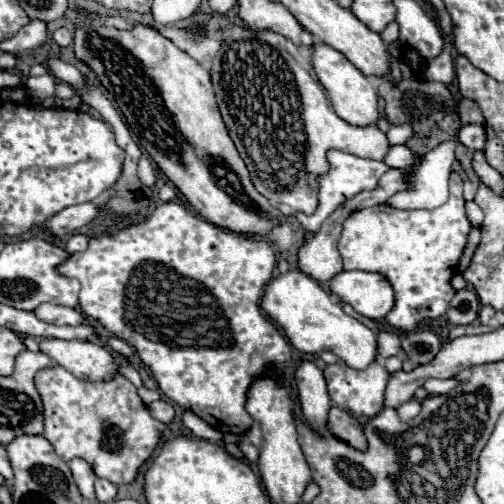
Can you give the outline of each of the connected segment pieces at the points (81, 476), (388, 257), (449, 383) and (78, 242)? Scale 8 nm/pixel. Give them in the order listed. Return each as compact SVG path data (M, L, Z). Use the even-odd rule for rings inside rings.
M78 457L72 459L68 465L70 465L70 469L72 469L72 475L74 475L74 481L76 481L80 493L82 493L88 501L94 501L96 495L94 495L92 487L94 487L96 475L94 475L92 467L90 467L84 459L78 459Z
M452 173L450 175L450 199L430 211L404 211L392 205L378 205L354 211L342 225L342 235L338 241L338 251L344 259L344 269L360 269L360 271L378 271L388 277L390 285L396 293L396 307L388 315L388 323L402 331L412 331L418 321L430 317L436 319L446 313L450 299L454 297L454 289L448 285L448 279L456 273L458 259L466 245L466 237L470 231L470 221L464 213L464 197L462 197L462 179Z
M450 377L450 379L428 379L424 383L424 389L430 395L446 395L452 387L456 387L456 383L460 383L460 381L454 377Z
M84 233L72 235L72 237L68 239L68 243L66 243L66 251L68 251L68 253L76 253L76 251L84 251L84 249L88 247L88 241L90 241L90 237L88 237L88 235L84 235Z

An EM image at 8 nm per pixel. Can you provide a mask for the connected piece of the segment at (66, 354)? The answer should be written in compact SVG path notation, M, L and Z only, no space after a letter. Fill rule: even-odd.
M42 339L40 349L78 379L112 381L118 375L118 363L102 345L88 341Z

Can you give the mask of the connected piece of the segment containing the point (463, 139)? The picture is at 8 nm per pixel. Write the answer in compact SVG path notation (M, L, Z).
M464 125L458 131L458 143L462 143L468 149L474 151L482 151L484 143L486 143L486 135L484 135L484 127L482 125Z

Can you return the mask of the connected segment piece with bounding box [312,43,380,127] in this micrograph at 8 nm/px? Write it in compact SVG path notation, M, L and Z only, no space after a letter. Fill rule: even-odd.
M316 43L314 51L312 51L312 63L314 63L316 77L326 87L328 99L332 101L332 107L334 107L336 115L340 115L340 119L344 119L346 123L352 123L356 127L376 125L376 121L380 119L378 95L376 95L374 83L366 75L362 75L340 51L336 51L328 45L322 45L322 43Z

